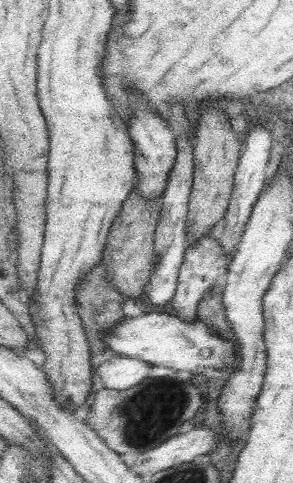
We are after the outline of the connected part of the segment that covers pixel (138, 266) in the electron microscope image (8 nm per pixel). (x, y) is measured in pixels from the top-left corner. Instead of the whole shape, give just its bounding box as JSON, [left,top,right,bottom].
[100,191,158,299]

